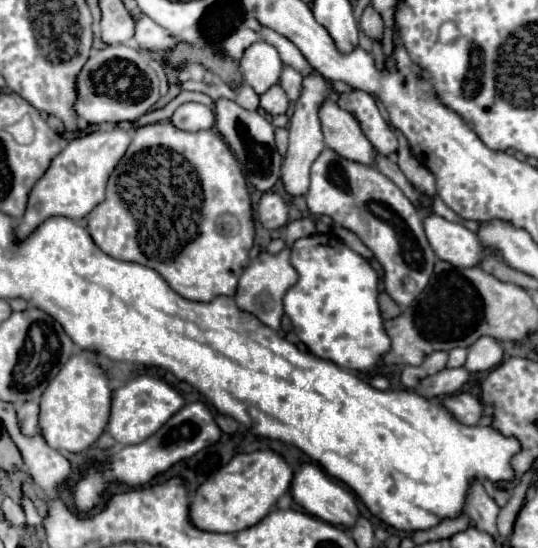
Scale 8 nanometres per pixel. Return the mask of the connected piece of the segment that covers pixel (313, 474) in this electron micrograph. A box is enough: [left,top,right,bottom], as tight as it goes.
[291,462,357,526]

